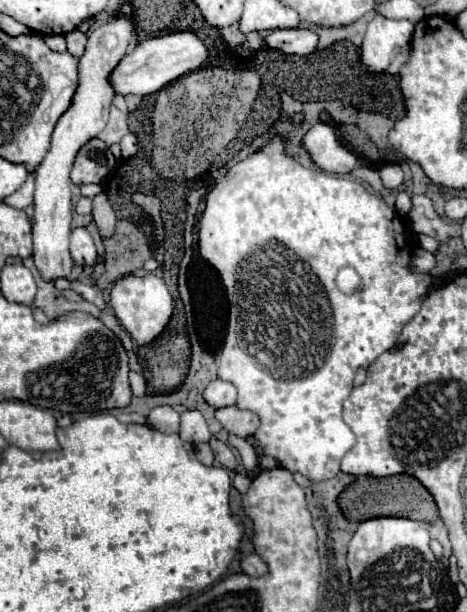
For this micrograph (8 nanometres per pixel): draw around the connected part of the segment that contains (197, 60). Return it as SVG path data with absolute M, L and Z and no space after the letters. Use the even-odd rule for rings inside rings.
M189 31L147 39L127 53L111 73L111 87L117 95L151 95L187 71L199 69L207 59L207 47Z

